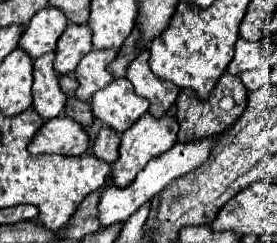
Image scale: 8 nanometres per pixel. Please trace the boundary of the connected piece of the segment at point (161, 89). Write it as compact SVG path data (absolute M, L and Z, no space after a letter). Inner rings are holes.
M148 50L142 52L142 54L138 54L136 60L130 64L126 78L132 82L134 92L140 98L146 98L150 102L148 114L160 118L174 104L180 88L176 84L172 84L172 82L164 82L164 80L156 78L152 74L150 66L148 66L148 56L150 56Z

